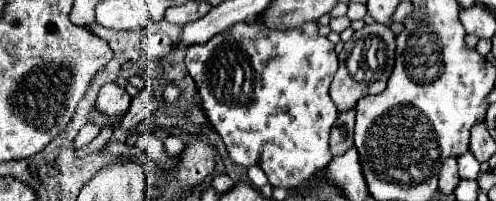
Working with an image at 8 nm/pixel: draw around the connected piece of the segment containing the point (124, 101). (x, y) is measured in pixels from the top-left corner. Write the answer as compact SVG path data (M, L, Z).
M107 83L101 87L99 91L99 99L97 99L97 109L105 115L125 115L125 111L131 105L131 97L129 93L119 87L117 83Z

